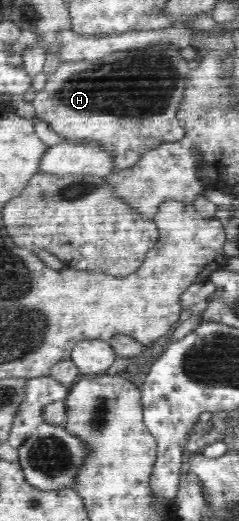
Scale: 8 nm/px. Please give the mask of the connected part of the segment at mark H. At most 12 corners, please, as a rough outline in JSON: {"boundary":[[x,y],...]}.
{"boundary":[[158,42],[62,63],[33,101],[120,171],[181,141],[193,67]]}

